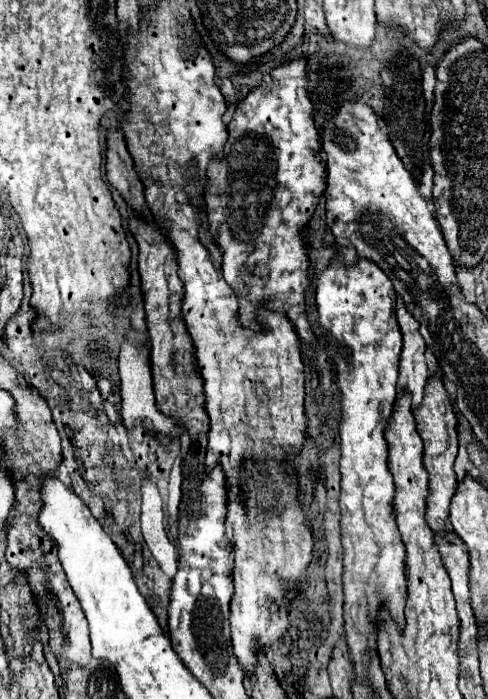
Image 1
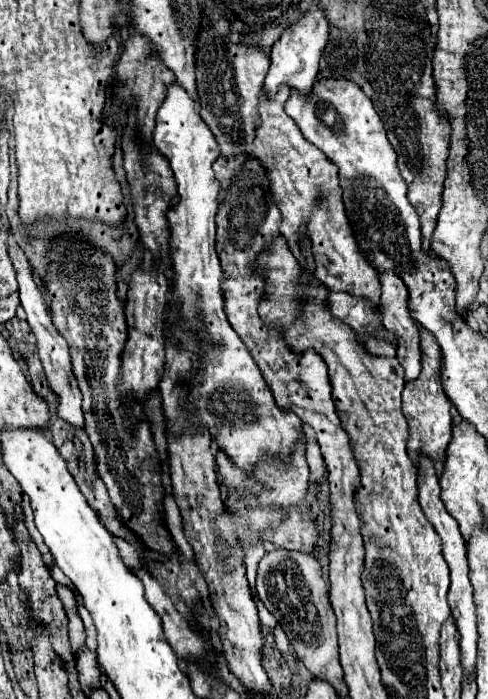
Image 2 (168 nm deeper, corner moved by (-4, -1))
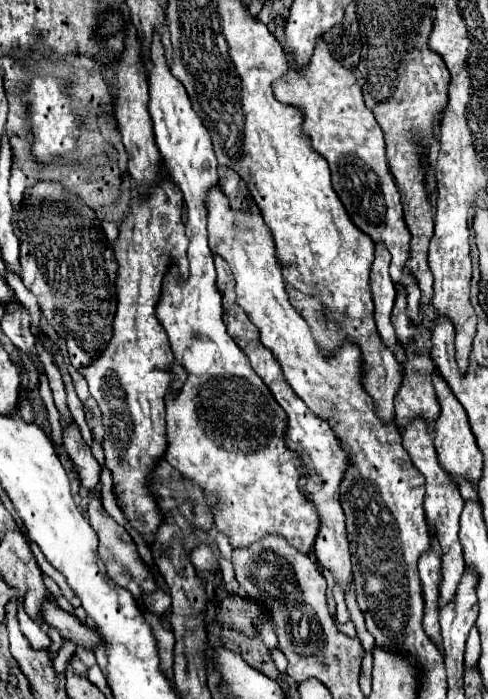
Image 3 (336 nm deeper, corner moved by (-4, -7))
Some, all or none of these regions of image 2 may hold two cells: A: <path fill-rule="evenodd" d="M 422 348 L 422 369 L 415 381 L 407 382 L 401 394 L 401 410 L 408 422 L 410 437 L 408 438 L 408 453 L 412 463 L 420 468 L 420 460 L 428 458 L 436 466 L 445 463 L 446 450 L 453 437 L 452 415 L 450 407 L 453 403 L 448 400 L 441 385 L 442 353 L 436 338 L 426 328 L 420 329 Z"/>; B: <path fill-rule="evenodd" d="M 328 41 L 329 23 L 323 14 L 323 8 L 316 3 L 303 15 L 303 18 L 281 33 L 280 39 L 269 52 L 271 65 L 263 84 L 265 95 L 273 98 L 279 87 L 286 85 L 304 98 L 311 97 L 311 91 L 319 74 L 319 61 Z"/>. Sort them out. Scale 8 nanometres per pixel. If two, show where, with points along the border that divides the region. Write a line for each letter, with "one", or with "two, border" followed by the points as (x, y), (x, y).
A: one
B: one

